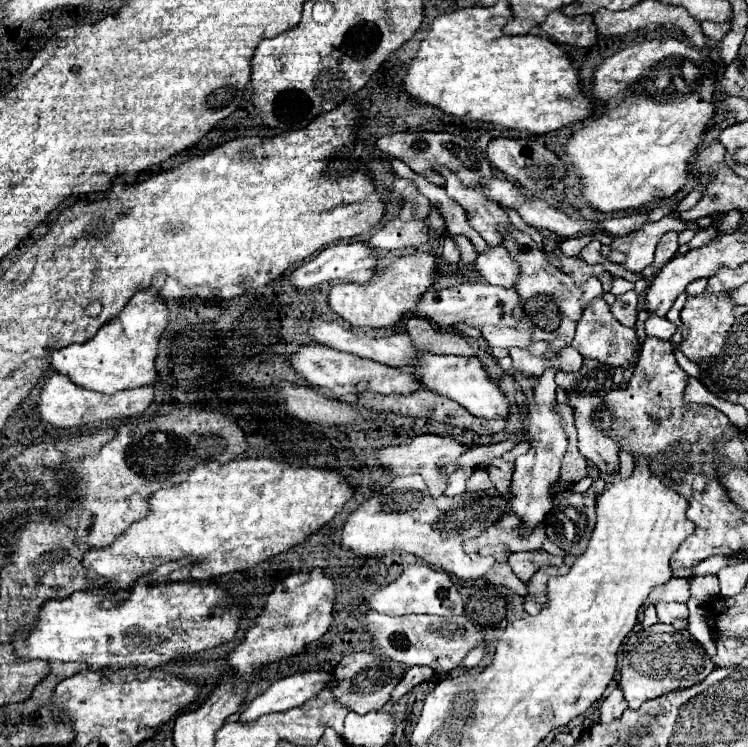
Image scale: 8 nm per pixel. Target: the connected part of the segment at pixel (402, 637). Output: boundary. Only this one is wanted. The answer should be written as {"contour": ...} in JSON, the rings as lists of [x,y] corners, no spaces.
{"contour":[[[378,612],[366,614],[368,632],[374,638],[372,654],[404,662],[408,666],[426,664],[438,674],[448,674],[462,666],[464,656],[476,646],[484,646],[482,630],[466,616],[430,616],[430,614],[406,614],[406,616],[386,616]]]}

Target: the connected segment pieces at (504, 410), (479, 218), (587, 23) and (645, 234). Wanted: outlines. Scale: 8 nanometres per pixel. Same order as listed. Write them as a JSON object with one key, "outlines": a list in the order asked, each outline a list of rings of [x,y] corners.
{"outlines":[[[[424,354],[420,356],[420,366],[408,366],[404,370],[410,370],[420,378],[420,382],[442,396],[448,396],[462,404],[472,416],[478,418],[502,418],[506,420],[510,416],[510,402],[502,394],[502,390],[490,380],[486,368],[478,358],[464,358],[464,356],[436,356],[436,354]]],[[[436,166],[438,174],[446,178],[446,192],[448,196],[458,202],[468,214],[468,224],[488,242],[488,244],[504,244],[504,236],[500,236],[500,224],[508,228],[508,214],[494,202],[488,200],[480,190],[476,188],[464,188],[450,170]]],[[[554,10],[548,14],[546,22],[540,24],[540,28],[546,36],[550,36],[558,44],[574,44],[590,48],[596,44],[598,38],[598,30],[590,14],[570,18],[562,10]]],[[[700,184],[700,190],[696,188],[696,190],[692,190],[688,196],[684,196],[684,200],[678,204],[678,208],[676,208],[672,214],[664,216],[664,218],[658,220],[658,222],[648,222],[648,224],[644,224],[640,230],[630,232],[628,236],[614,238],[614,242],[612,242],[610,248],[608,248],[608,246],[602,246],[602,254],[608,256],[610,250],[620,250],[620,252],[624,252],[624,254],[628,256],[628,260],[626,260],[622,266],[626,266],[626,268],[632,270],[632,272],[640,272],[642,268],[650,266],[652,260],[654,260],[654,248],[656,248],[658,240],[660,240],[666,232],[670,232],[670,230],[680,230],[680,232],[686,230],[686,220],[682,220],[680,214],[682,214],[684,210],[694,208],[696,202],[704,196],[704,192],[706,192],[706,184]]]]}

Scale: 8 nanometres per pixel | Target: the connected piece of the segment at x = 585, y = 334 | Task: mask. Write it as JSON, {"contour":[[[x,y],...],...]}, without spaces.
{"contour":[[[596,298],[592,300],[584,312],[582,312],[582,318],[578,322],[578,328],[576,328],[576,336],[572,340],[572,346],[586,358],[596,358],[604,364],[610,364],[610,366],[620,366],[620,368],[628,368],[634,360],[634,356],[640,352],[640,344],[638,344],[638,336],[636,336],[636,330],[634,328],[626,328],[622,326],[610,312],[610,306],[602,300],[602,298]]]}

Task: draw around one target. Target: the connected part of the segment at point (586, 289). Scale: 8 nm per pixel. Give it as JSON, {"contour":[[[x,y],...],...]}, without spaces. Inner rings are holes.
{"contour":[[[588,278],[584,284],[582,284],[582,300],[580,300],[580,304],[582,306],[586,306],[592,298],[596,298],[596,296],[602,296],[604,292],[602,292],[602,284],[600,284],[600,280],[596,280],[596,278]]]}

